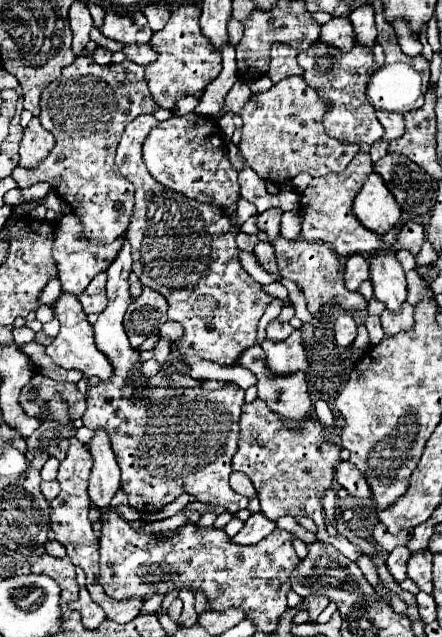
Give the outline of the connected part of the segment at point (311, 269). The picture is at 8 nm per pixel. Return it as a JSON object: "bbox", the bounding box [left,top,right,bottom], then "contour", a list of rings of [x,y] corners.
{"bbox":[273,238,367,318],"contour":[[[275,238],[273,242],[275,256],[277,256],[277,266],[283,278],[293,280],[301,292],[305,294],[307,308],[315,318],[321,318],[321,310],[325,306],[339,306],[341,310],[365,310],[367,300],[357,294],[349,292],[343,284],[343,264],[335,250],[331,250],[323,242],[307,242],[307,240],[285,240],[285,238]]]}

